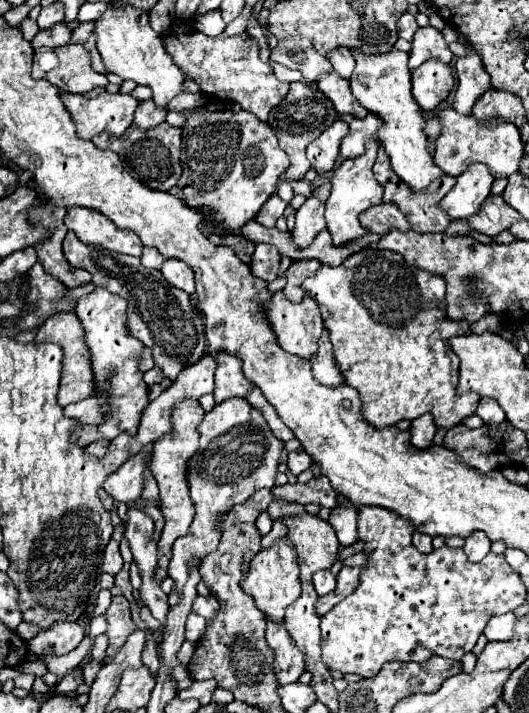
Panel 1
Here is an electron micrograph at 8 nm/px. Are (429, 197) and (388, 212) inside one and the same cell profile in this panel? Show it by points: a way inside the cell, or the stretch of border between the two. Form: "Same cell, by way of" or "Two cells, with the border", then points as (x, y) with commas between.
Two cells, with the border (382, 202), (396, 203), (399, 206), (399, 209), (402, 211), (402, 214), (405, 214), (405, 217), (409, 220), (410, 228)

